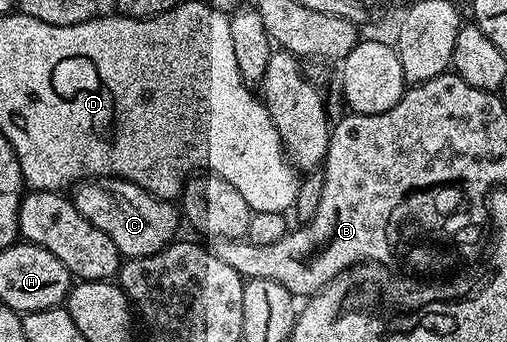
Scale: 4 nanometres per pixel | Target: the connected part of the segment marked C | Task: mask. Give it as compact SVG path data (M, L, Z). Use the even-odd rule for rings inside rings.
M88 178L74 185L73 203L75 209L97 230L105 230L113 238L120 257L152 256L166 248L176 239L175 231L181 224L181 212L172 201L159 200L141 186L128 180L114 178Z

